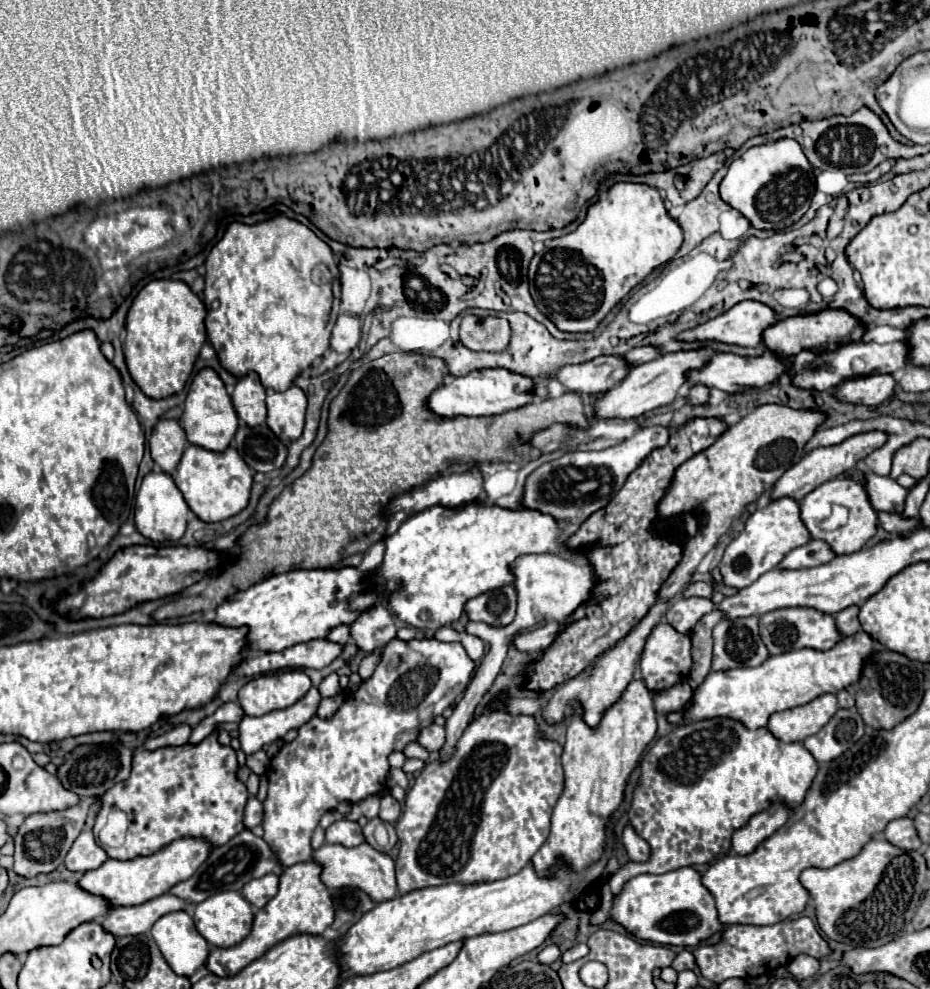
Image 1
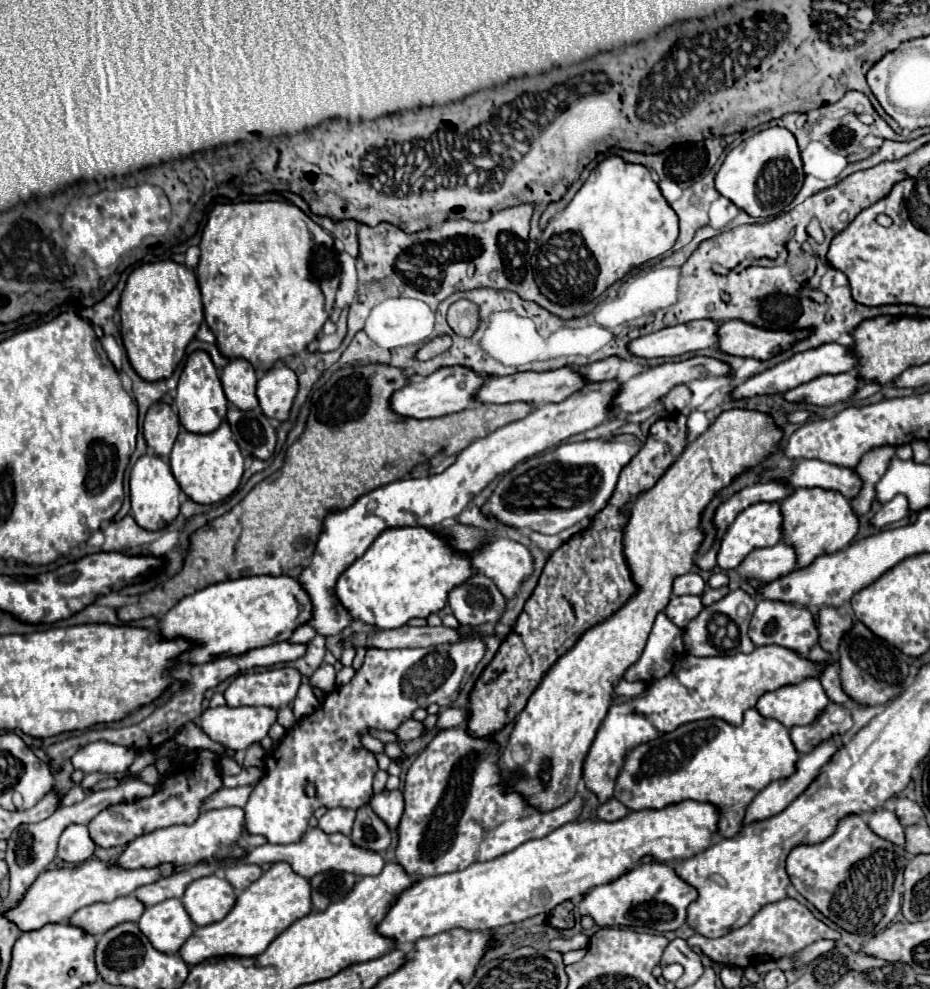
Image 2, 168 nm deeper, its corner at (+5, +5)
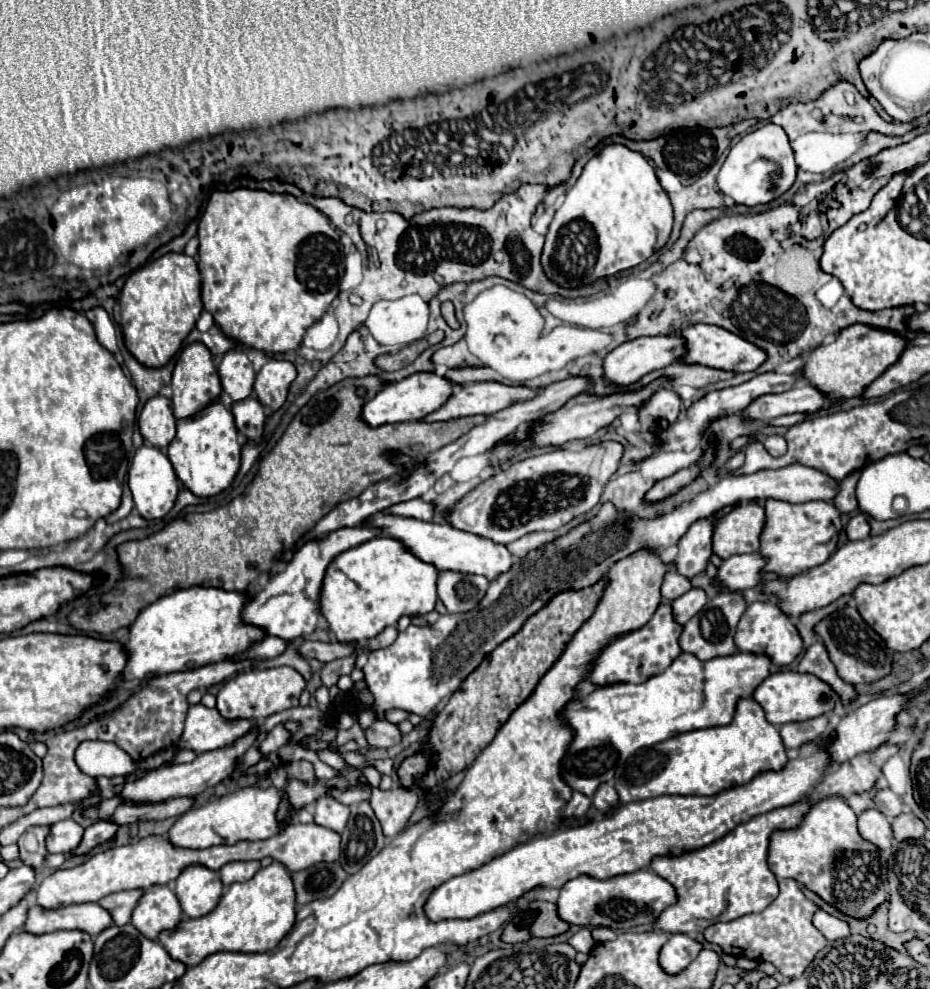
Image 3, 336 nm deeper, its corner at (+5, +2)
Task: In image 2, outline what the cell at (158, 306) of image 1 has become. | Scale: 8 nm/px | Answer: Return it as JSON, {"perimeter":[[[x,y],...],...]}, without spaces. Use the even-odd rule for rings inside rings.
{"perimeter":[[[174,260],[138,266],[120,296],[120,334],[132,368],[144,380],[168,378],[184,358],[188,342],[204,320],[200,288],[192,268]]]}

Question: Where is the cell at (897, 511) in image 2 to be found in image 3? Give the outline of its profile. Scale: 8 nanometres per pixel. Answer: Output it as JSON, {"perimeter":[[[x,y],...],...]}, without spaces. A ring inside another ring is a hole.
{"perimeter":[[[860,511],[858,515],[854,515],[854,517],[850,519],[848,527],[846,527],[848,539],[852,539],[852,541],[868,539],[868,537],[870,537],[870,523],[868,523],[868,519],[870,519],[870,515],[866,515],[866,513],[862,513],[862,511]]]}

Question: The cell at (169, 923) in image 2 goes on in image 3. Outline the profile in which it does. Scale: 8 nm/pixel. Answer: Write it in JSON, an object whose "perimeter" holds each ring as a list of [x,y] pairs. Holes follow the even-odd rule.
{"perimeter":[[[166,885],[150,887],[144,891],[140,903],[132,913],[132,925],[148,939],[158,939],[160,931],[178,927],[182,919],[182,907],[176,895]]]}

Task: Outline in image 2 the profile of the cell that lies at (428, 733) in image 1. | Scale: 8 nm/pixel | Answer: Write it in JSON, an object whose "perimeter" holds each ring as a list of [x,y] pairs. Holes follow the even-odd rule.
{"perimeter":[[[408,718],[408,720],[404,720],[404,724],[400,724],[400,728],[396,728],[396,738],[400,740],[400,742],[408,742],[408,740],[414,740],[414,738],[420,738],[422,736],[422,724],[420,722],[416,722],[416,720],[412,720],[412,718]]]}

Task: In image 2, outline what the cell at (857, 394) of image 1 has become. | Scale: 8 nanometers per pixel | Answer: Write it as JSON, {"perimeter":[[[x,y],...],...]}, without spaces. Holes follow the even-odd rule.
{"perimeter":[[[854,372],[846,374],[824,374],[812,382],[788,390],[784,400],[792,404],[812,404],[812,406],[832,406],[836,402],[846,402],[854,392],[860,380]]]}

